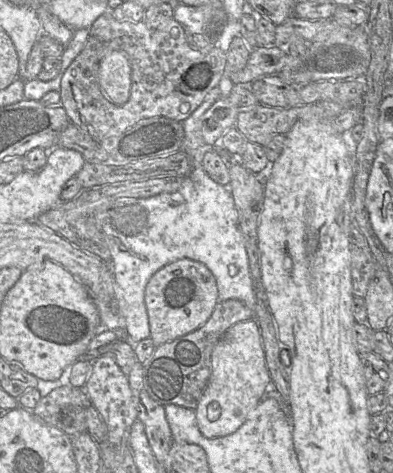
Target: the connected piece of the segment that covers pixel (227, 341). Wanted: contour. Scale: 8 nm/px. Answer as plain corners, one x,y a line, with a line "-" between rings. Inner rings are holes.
256,319
234,324
212,352
210,380
195,410
201,434
206,438
221,438
233,434
244,424
251,411
269,397
271,389
271,376
-
212,403
218,403
221,407
221,414
215,421
208,419
208,407

